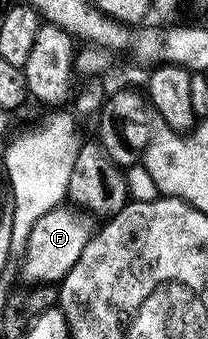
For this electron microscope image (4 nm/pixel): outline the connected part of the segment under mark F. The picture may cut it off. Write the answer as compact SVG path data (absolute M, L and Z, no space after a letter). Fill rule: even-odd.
M61 206L42 214L30 230L30 238L24 243L20 260L20 272L32 286L52 286L64 279L64 275L82 258L82 250L94 235L93 219L84 211L72 206Z

